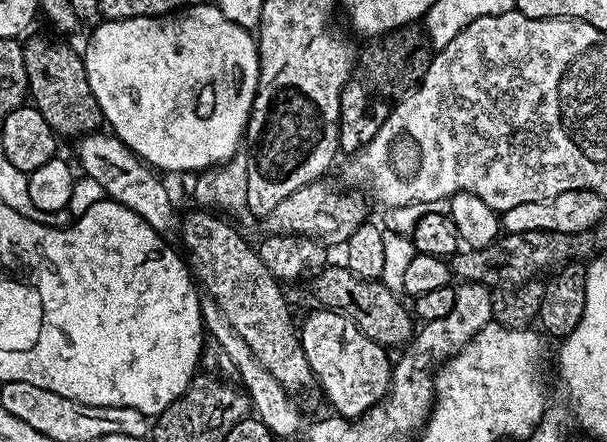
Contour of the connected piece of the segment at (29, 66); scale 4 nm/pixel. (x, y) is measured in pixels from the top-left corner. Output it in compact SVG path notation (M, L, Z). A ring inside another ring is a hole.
M32 37L23 42L23 55L24 65L26 65L28 93L33 98L32 104L34 108L40 111L40 115L44 115L48 127L52 127L55 134L85 135L95 132L103 124L104 118L100 111L100 103L96 103L96 99L92 95L91 87L88 84L85 60L79 52L77 54L68 45L54 45L40 37Z

